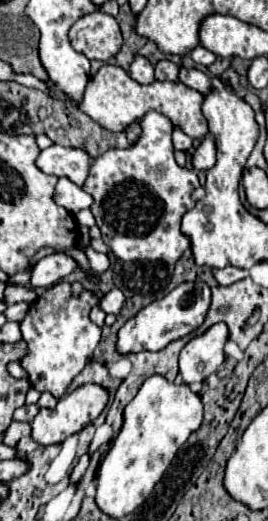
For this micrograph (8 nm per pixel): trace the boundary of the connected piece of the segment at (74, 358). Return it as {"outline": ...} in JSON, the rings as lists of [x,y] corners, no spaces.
{"outline":[[[58,284],[32,302],[26,318],[20,322],[22,338],[28,344],[28,354],[22,360],[22,368],[28,372],[32,386],[38,392],[50,392],[60,398],[74,376],[88,364],[96,344],[100,342],[100,326],[96,326],[88,314],[98,298],[84,290],[78,298],[70,294],[68,284]]]}

